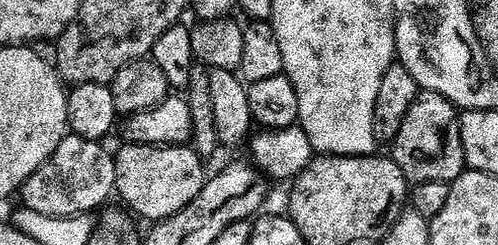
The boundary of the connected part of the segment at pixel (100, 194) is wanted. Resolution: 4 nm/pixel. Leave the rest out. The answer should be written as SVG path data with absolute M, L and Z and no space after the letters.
M68 133L53 156L33 176L29 176L21 191L22 205L26 209L41 212L43 216L72 218L78 214L94 215L104 207L115 189L115 159L103 142L85 140Z

